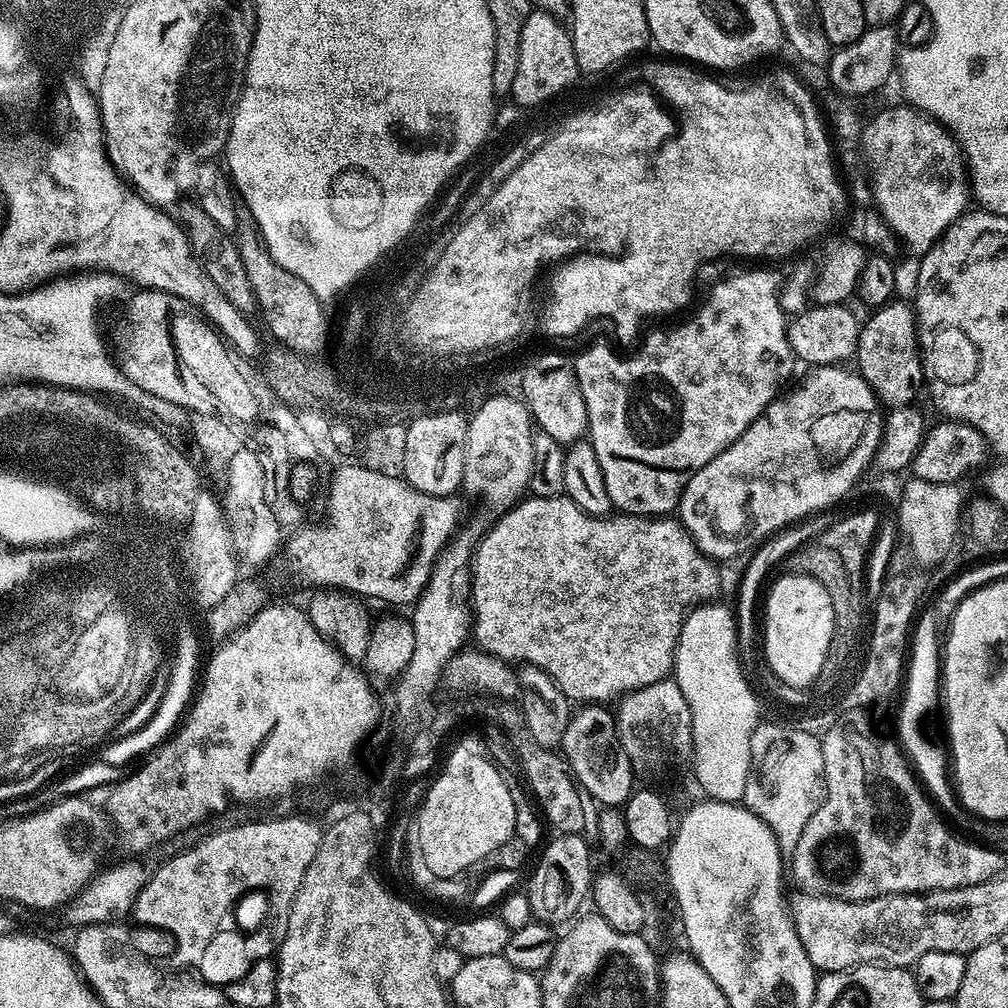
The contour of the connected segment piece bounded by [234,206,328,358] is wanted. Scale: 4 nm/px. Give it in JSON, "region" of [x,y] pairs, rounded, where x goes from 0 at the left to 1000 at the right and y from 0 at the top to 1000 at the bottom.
{"region":[[[241,204],[234,207],[234,229],[232,237],[236,244],[236,252],[240,254],[240,264],[244,266],[244,276],[248,276],[248,284],[252,288],[254,305],[257,313],[262,313],[266,325],[274,337],[279,337],[287,350],[297,350],[305,355],[321,345],[325,337],[325,321],[321,318],[322,303],[288,268],[276,264],[260,236],[257,224],[252,220],[252,212]]]}

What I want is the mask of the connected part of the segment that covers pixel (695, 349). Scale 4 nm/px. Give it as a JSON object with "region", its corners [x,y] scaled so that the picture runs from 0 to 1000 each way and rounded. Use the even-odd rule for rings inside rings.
{"region":[[[746,266],[743,270],[734,270],[731,274],[722,274],[714,278],[702,290],[698,303],[691,308],[690,313],[684,315],[680,321],[672,325],[659,325],[656,329],[647,329],[639,337],[632,353],[623,353],[618,357],[610,353],[602,340],[588,340],[588,345],[583,345],[575,354],[570,354],[571,374],[573,383],[577,387],[577,395],[581,399],[581,411],[583,412],[582,436],[587,438],[589,450],[593,450],[593,462],[597,462],[597,474],[601,474],[601,490],[605,490],[605,498],[608,505],[625,512],[642,512],[644,514],[659,514],[672,507],[675,491],[679,483],[685,478],[685,474],[700,458],[707,456],[712,449],[720,446],[735,431],[745,423],[749,417],[758,410],[759,405],[771,396],[774,384],[786,373],[786,361],[788,354],[786,344],[782,338],[782,322],[780,312],[774,306],[772,293],[772,274],[761,270],[758,266]]]}

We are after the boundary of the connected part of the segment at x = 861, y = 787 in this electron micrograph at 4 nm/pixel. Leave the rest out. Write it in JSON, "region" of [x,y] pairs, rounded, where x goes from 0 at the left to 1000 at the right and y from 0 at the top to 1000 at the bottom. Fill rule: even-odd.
{"region":[[[840,715],[828,717],[821,726],[816,728],[817,794],[808,808],[808,812],[804,812],[804,815],[800,815],[800,823],[796,823],[796,831],[792,831],[792,839],[784,851],[784,865],[790,868],[790,873],[794,876],[791,878],[797,884],[813,885],[814,889],[829,889],[832,893],[865,893],[869,889],[885,889],[888,885],[911,885],[916,887],[918,885],[931,885],[934,881],[957,881],[958,879],[974,877],[979,873],[985,873],[987,869],[993,868],[997,864],[994,851],[996,849],[988,841],[989,846],[984,841],[975,841],[974,838],[963,837],[960,833],[951,833],[933,814],[934,807],[930,805],[926,795],[919,789],[910,767],[903,761],[902,751],[898,749],[894,739],[888,733],[885,733],[886,735],[880,734],[878,730],[872,725],[867,730],[861,730],[861,726],[853,726],[853,718],[843,718]]]}

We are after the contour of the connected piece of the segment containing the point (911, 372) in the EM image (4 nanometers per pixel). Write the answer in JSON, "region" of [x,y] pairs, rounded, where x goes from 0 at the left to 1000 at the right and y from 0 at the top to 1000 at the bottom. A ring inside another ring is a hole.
{"region":[[[882,300],[876,306],[868,307],[862,313],[865,314],[854,320],[847,354],[848,368],[881,407],[908,402],[919,382],[919,361],[915,356],[914,342],[913,345],[909,342],[910,311],[904,305],[901,307],[899,303],[889,301]]]}

